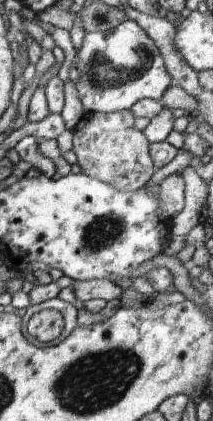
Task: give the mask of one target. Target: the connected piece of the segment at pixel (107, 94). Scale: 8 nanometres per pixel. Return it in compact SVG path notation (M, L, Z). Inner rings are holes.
M132 20L119 24L110 32L85 32L78 52L78 62L74 66L80 74L75 87L85 114L110 114L128 110L140 99L158 101L174 84L158 47L138 23Z

